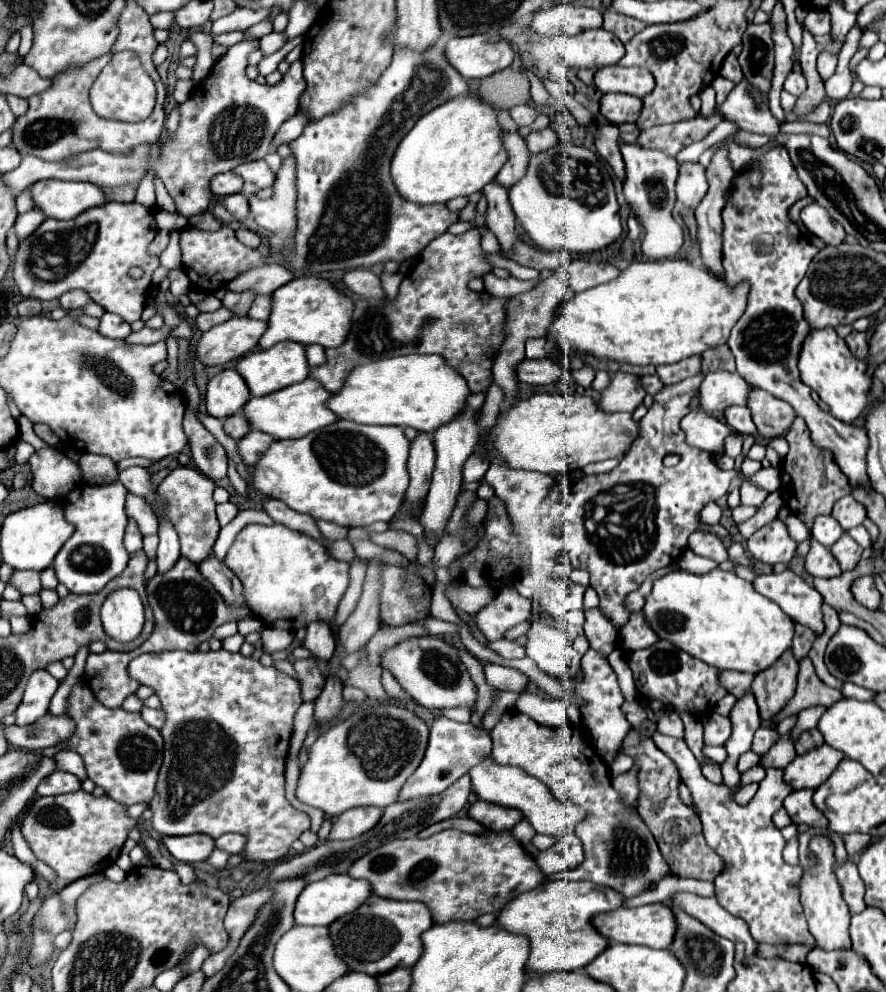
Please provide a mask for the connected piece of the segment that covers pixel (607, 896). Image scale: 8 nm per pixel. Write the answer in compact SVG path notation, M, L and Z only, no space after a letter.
M545 882L543 886L523 892L519 898L503 906L503 910L497 914L497 926L511 934L529 938L531 954L525 964L527 972L573 972L585 968L607 946L607 940L591 926L591 918L599 912L619 908L621 902L621 894L603 886L595 886L593 882Z

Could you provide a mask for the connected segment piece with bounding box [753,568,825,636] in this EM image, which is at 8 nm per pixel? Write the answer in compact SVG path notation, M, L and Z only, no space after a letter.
M785 568L781 574L777 572L761 574L753 582L753 586L763 596L777 602L793 622L813 630L815 636L823 634L825 624L823 624L823 614L819 610L823 598L811 584L807 584L791 568Z

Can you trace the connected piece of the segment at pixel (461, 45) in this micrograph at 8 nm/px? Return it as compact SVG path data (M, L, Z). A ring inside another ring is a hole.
M475 34L467 38L451 38L445 44L445 58L465 80L473 80L507 68L515 54L511 44L499 38L499 34Z

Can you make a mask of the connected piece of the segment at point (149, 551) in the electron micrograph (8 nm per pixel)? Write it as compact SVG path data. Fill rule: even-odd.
M145 536L143 538L143 550L145 550L149 560L157 558L157 546L159 546L159 538L157 536Z

